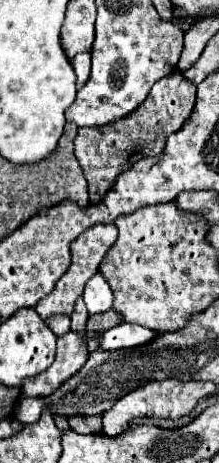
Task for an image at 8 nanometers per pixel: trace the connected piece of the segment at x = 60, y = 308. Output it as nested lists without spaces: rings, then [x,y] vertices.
[[[99,223],[99,225],[89,227],[87,231],[83,231],[83,233],[75,239],[75,243],[71,243],[71,255],[73,255],[73,259],[71,259],[69,269],[67,269],[65,275],[57,281],[55,289],[53,289],[49,295],[45,295],[45,297],[37,303],[37,307],[35,307],[35,311],[41,315],[41,319],[47,321],[47,319],[51,319],[51,317],[55,317],[55,315],[71,315],[71,311],[73,311],[73,307],[75,307],[75,299],[79,299],[79,297],[83,295],[83,287],[85,287],[87,279],[89,279],[95,271],[99,271],[99,263],[101,263],[101,259],[105,257],[105,253],[109,251],[109,247],[115,243],[115,239],[117,239],[117,227],[115,227],[113,223]]]

